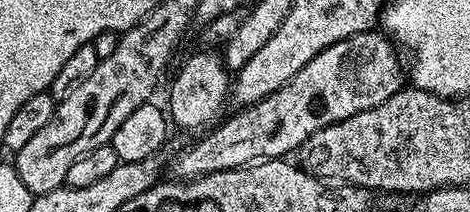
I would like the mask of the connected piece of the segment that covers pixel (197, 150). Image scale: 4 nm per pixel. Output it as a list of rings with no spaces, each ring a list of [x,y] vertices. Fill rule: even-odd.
[[[378,31],[357,33],[340,43],[332,43],[332,47],[320,51],[316,59],[304,63],[280,91],[254,105],[239,108],[239,113],[227,116],[202,135],[207,137],[172,158],[170,165],[168,161],[169,176],[191,181],[216,171],[240,169],[263,159],[282,159],[297,151],[316,131],[352,119],[352,115],[360,115],[360,111],[380,107],[404,88],[404,65],[398,62],[397,52],[393,40]]]

